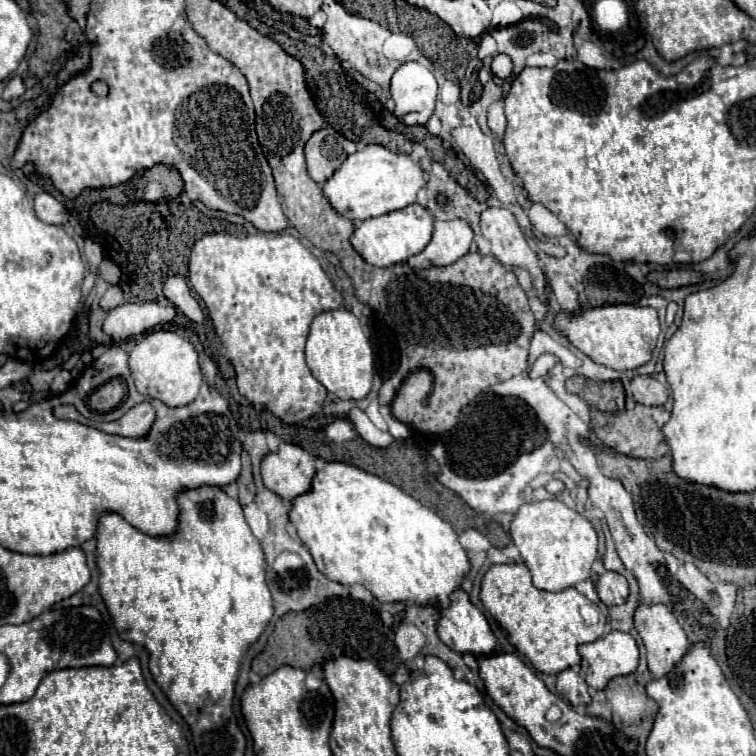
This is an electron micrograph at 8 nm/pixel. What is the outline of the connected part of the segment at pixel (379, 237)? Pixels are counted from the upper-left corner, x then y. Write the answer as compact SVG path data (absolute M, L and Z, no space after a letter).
M412 203L400 211L392 211L380 217L366 219L360 227L356 227L352 235L352 245L362 255L362 259L368 261L370 265L390 267L390 265L406 261L414 253L420 253L430 243L432 233L434 233L432 213L426 207Z

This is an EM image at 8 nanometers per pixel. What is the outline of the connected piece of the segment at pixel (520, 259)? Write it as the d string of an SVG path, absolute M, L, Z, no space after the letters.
M490 207L482 213L482 219L480 219L480 229L482 229L482 235L484 239L492 245L492 255L506 267L520 267L520 269L526 269L532 277L532 285L538 293L538 297L542 301L548 299L548 285L546 285L546 277L544 277L544 269L540 267L538 263L538 255L528 247L514 215L508 211L508 209L498 209L498 207Z

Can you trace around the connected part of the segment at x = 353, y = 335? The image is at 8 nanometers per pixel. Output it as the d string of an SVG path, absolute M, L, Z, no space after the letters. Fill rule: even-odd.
M348 309L326 311L312 321L306 343L306 363L312 375L342 401L360 401L372 391L374 353L362 333L360 321Z

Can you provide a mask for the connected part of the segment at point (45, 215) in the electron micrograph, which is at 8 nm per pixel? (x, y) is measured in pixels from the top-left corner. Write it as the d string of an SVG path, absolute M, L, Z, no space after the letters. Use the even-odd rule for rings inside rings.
M38 193L34 199L34 211L36 217L48 225L64 225L68 223L68 213L62 203L58 203L48 193Z

